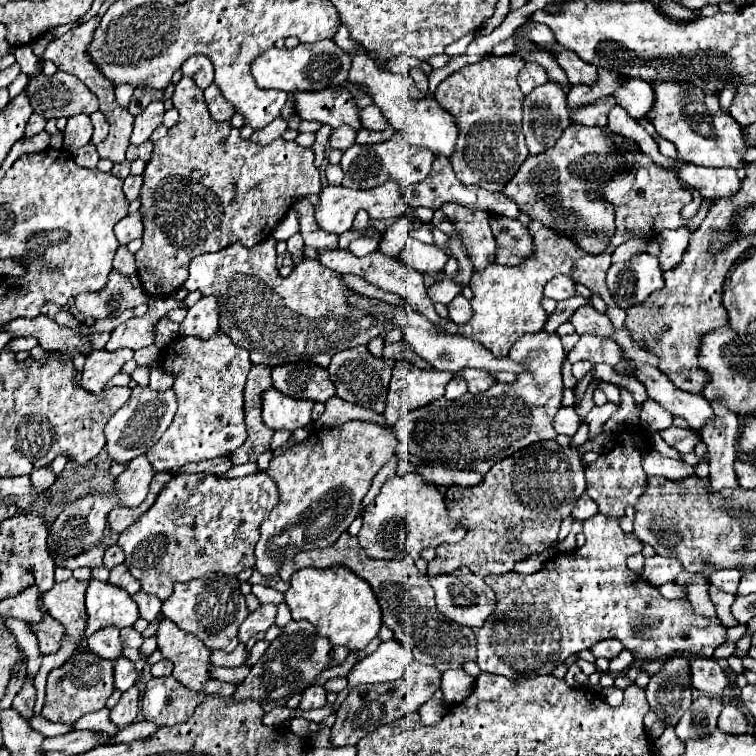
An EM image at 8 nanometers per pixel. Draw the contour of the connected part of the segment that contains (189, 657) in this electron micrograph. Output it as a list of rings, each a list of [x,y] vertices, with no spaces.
[[[162,619],[156,631],[158,651],[174,663],[174,679],[184,683],[184,687],[202,691],[210,681],[210,649],[194,637],[192,633],[180,631],[170,619]]]

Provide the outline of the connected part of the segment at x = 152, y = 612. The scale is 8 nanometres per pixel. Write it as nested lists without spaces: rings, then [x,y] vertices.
[[[138,591],[138,593],[132,595],[132,599],[138,603],[138,609],[140,609],[140,617],[142,617],[142,619],[146,619],[146,621],[154,621],[154,619],[160,615],[162,601],[160,601],[156,595]]]

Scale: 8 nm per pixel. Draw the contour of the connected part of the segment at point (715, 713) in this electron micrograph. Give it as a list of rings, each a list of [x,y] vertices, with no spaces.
[[[696,697],[690,709],[676,725],[676,735],[686,741],[692,737],[706,737],[716,729],[716,721],[722,711],[722,703],[714,697]]]

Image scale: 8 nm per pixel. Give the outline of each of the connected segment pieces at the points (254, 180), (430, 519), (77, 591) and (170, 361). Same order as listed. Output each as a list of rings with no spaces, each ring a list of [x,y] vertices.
[[[182,77],[172,95],[174,107],[180,113],[180,123],[168,129],[168,135],[154,143],[154,155],[144,171],[144,191],[140,195],[144,217],[144,245],[136,253],[136,267],[142,289],[150,297],[166,297],[184,285],[188,279],[188,263],[202,253],[214,253],[230,243],[252,247],[268,239],[274,225],[286,215],[298,199],[310,193],[320,193],[322,183],[314,167],[314,151],[300,147],[296,141],[276,139],[272,145],[258,145],[240,137],[240,129],[228,121],[214,121],[204,101],[204,91],[190,79]]]
[[[418,473],[394,475],[388,479],[376,499],[364,509],[362,519],[364,525],[358,533],[358,541],[370,559],[400,559],[412,549],[422,551],[442,543],[458,543],[466,535],[464,527],[448,515],[440,489]]]
[[[70,577],[68,581],[62,581],[62,583],[56,583],[44,597],[42,597],[42,603],[44,607],[48,609],[48,613],[66,627],[66,635],[62,639],[62,649],[54,655],[48,655],[42,659],[42,667],[38,671],[38,675],[34,677],[34,687],[36,687],[36,701],[34,705],[33,716],[41,715],[41,711],[45,700],[45,686],[46,686],[46,675],[48,671],[52,671],[54,667],[62,665],[76,649],[78,641],[84,639],[84,623],[86,623],[86,607],[84,607],[84,593],[86,593],[86,587],[88,587],[88,581],[76,581],[74,577]]]
[[[224,333],[212,339],[178,337],[162,351],[164,369],[176,375],[174,391],[178,395],[178,411],[162,435],[162,439],[148,451],[152,467],[160,471],[172,471],[186,463],[200,463],[214,457],[226,457],[236,451],[246,439],[244,427],[244,383],[252,369],[248,351],[234,345]]]

